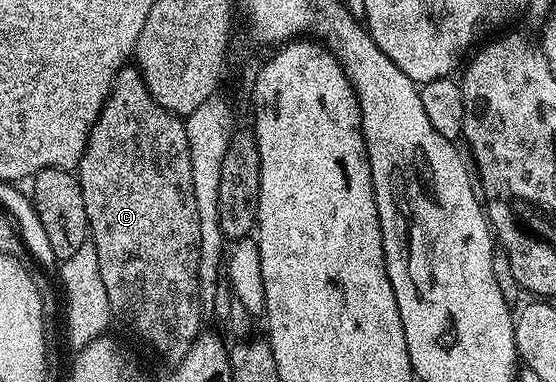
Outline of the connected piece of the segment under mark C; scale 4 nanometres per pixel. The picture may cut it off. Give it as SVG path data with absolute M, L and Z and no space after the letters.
M136 66L122 67L109 90L107 101L95 121L79 164L89 171L80 180L83 209L87 209L89 234L97 260L103 289L107 289L109 313L126 323L157 355L175 365L202 334L201 280L199 257L199 209L191 177L191 149L185 119L172 115L151 97Z

